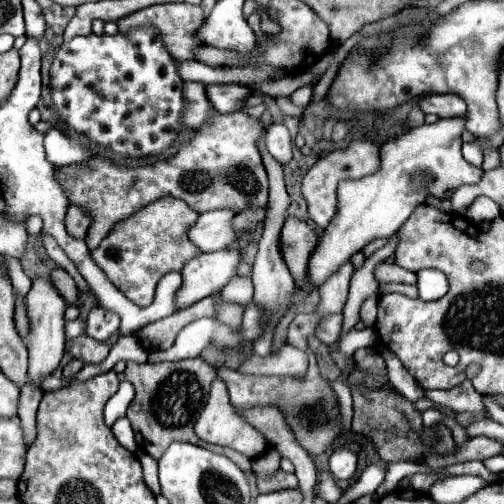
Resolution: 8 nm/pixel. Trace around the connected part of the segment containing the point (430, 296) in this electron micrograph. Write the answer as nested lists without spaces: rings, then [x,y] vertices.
[[[420,270],[416,286],[422,300],[438,300],[448,292],[448,280],[440,270]]]

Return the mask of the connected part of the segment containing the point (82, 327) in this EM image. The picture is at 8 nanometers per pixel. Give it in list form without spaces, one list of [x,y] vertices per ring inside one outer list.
[[[76,318],[66,324],[66,340],[78,338],[82,334],[86,334],[86,320],[84,318]]]

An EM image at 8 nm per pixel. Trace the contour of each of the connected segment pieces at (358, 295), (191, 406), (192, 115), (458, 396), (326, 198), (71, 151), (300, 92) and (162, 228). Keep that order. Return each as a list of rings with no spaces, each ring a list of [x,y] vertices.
[[[392,236],[388,240],[388,244],[384,248],[380,248],[376,254],[372,254],[370,258],[366,258],[364,266],[354,272],[352,282],[350,282],[350,296],[348,296],[348,302],[346,302],[346,308],[344,308],[342,332],[337,343],[341,340],[341,336],[354,328],[354,324],[358,322],[358,318],[360,318],[358,312],[360,312],[362,300],[368,298],[370,294],[376,294],[378,282],[374,280],[374,266],[380,264],[382,260],[390,258],[390,254],[394,252],[394,246],[396,246],[396,236]]]
[[[190,358],[190,360],[178,360],[178,362],[128,362],[126,364],[126,380],[134,386],[136,396],[126,412],[126,418],[130,420],[134,434],[136,434],[136,444],[148,452],[152,458],[160,458],[168,444],[174,440],[178,442],[190,442],[190,444],[202,444],[204,448],[228,456],[232,462],[236,462],[244,472],[250,472],[250,460],[242,456],[236,450],[224,448],[224,446],[214,446],[204,440],[200,440],[194,434],[194,424],[208,400],[210,384],[216,378],[216,368],[212,368],[208,362],[202,358]]]
[[[184,82],[184,98],[186,106],[182,108],[182,124],[188,128],[198,128],[204,124],[212,112],[212,104],[208,104],[204,84],[200,82]]]
[[[468,382],[454,386],[450,390],[428,390],[426,396],[436,404],[452,408],[454,412],[470,412],[476,416],[486,412],[482,404],[482,394],[478,394]]]
[[[356,140],[352,142],[346,150],[334,150],[326,156],[322,156],[304,176],[302,182],[302,194],[308,202],[308,212],[310,218],[314,220],[314,224],[318,224],[320,228],[326,228],[330,218],[336,212],[336,186],[340,180],[344,178],[360,178],[360,176],[368,176],[376,170],[378,164],[378,146],[366,140]]]
[[[52,128],[44,140],[46,156],[56,166],[70,166],[70,164],[84,164],[94,158],[94,150],[78,142],[76,138],[68,136],[60,128]]]
[[[304,86],[304,88],[298,88],[298,90],[290,96],[290,100],[292,100],[292,104],[304,108],[304,106],[308,106],[310,96],[312,96],[312,86]]]
[[[160,198],[136,212],[132,220],[120,224],[116,232],[110,232],[90,256],[128,300],[136,306],[148,306],[160,278],[172,270],[180,270],[186,260],[200,254],[200,250],[186,238],[188,224],[192,224],[196,216],[198,214],[192,212],[184,200]]]

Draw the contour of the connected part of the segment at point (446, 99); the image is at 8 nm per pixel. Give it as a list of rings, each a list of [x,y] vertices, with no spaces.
[[[430,94],[420,100],[424,114],[436,114],[440,118],[462,118],[466,114],[466,104],[456,94]]]

